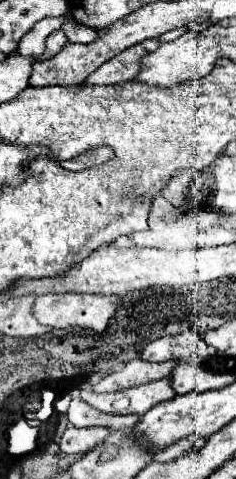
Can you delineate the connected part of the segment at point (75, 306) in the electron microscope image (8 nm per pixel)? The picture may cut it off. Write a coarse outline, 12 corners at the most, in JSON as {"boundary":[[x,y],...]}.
{"boundary":[[43,294],[35,318],[53,328],[103,332],[119,296]]}

